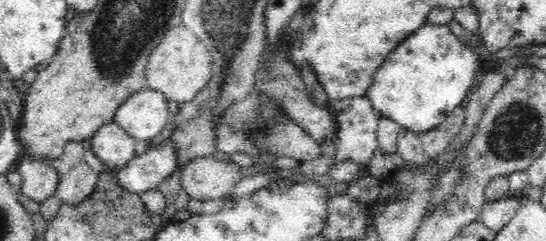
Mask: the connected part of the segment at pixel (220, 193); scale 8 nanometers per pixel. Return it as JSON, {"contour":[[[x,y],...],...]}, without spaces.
{"contour":[[[197,157],[181,168],[182,187],[194,200],[213,201],[226,199],[235,184],[239,184],[245,174],[243,167],[234,161],[221,161],[214,157]]]}

